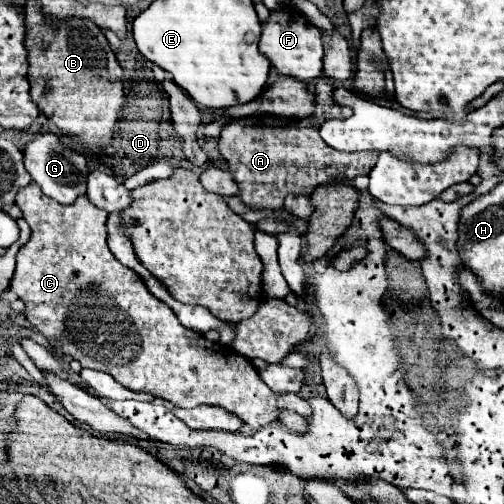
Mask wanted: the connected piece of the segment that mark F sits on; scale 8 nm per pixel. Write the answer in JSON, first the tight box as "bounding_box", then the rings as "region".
{"bounding_box":[259,9,323,83],"region":[[[277,9],[271,11],[269,19],[261,25],[261,39],[259,39],[259,51],[271,61],[271,65],[277,69],[277,73],[293,77],[301,83],[309,83],[311,79],[317,79],[321,75],[323,67],[323,33],[315,25],[311,25],[301,13],[291,9]]]}

